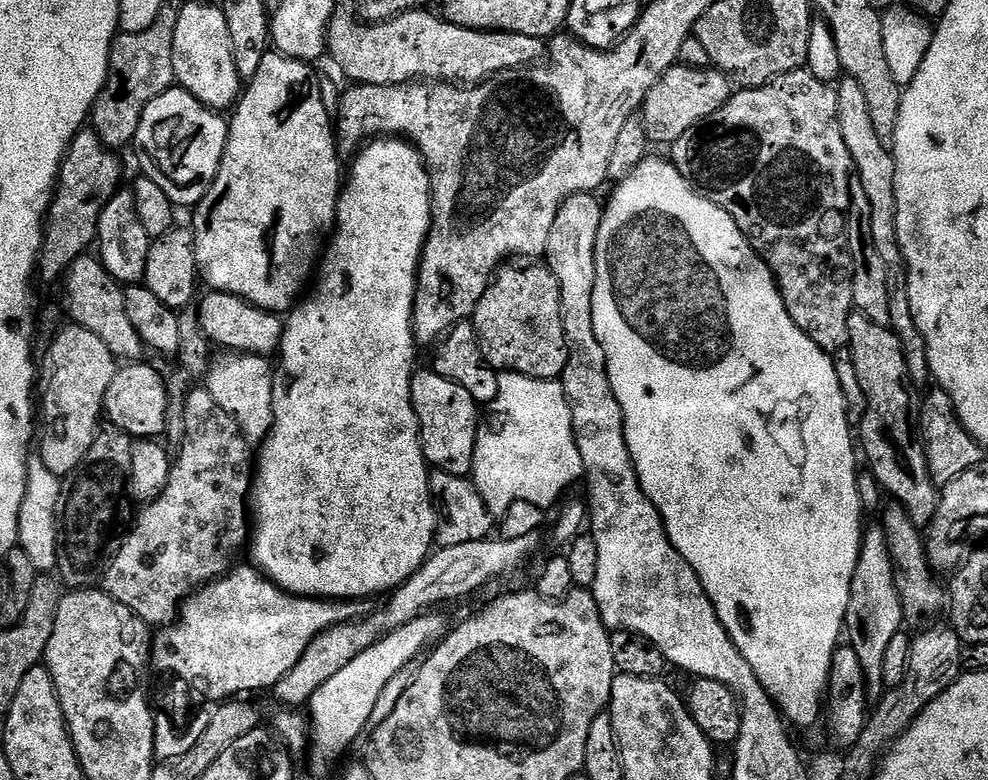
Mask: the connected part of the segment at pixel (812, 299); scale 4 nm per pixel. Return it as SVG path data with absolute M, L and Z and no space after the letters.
M807 70L791 72L769 84L761 84L758 88L744 88L733 94L722 106L722 110L714 110L710 118L690 126L686 134L682 134L670 146L672 165L686 178L688 183L700 195L710 202L714 202L726 214L734 218L734 222L742 230L742 234L750 243L752 249L768 263L768 269L776 278L776 285L780 287L782 302L790 314L790 318L812 339L812 341L829 354L835 354L842 348L848 347L848 319L853 314L852 307L852 259L848 253L848 203L850 202L850 186L854 179L852 159L846 150L846 141L842 138L842 126L838 122L838 98L836 88L831 83L814 78Z

